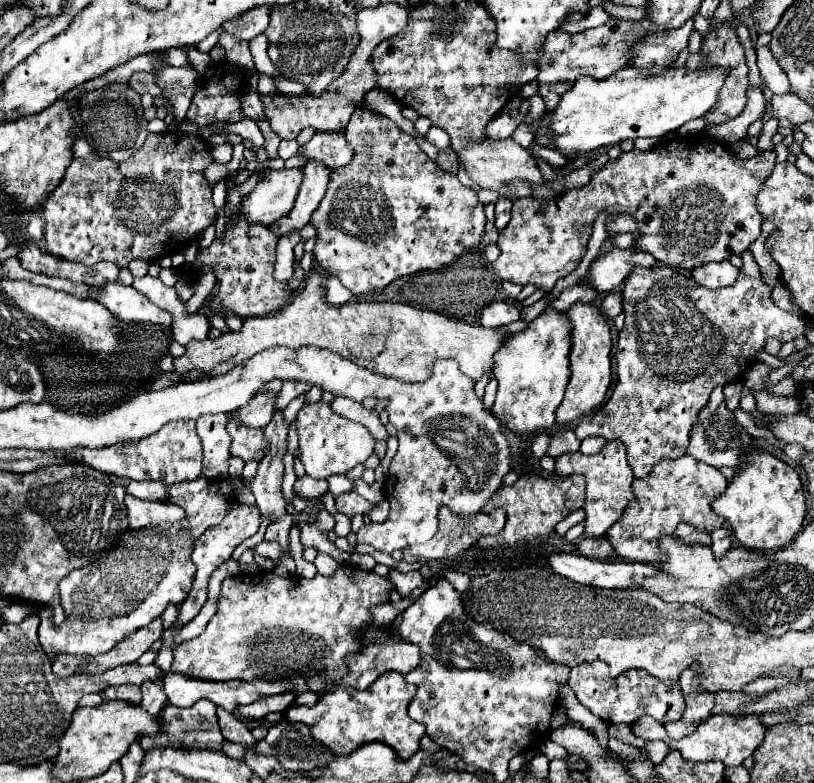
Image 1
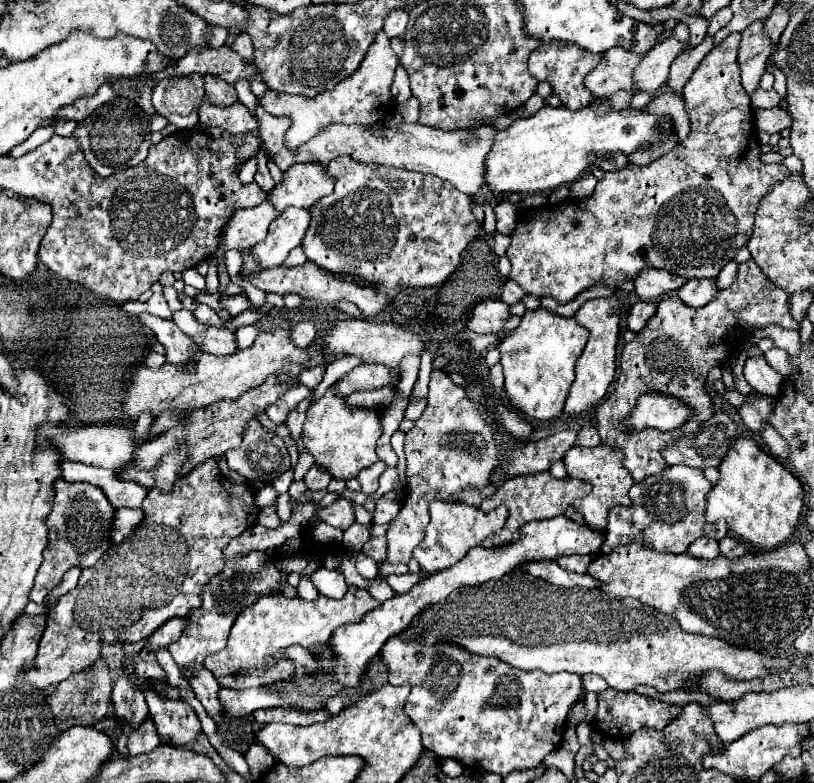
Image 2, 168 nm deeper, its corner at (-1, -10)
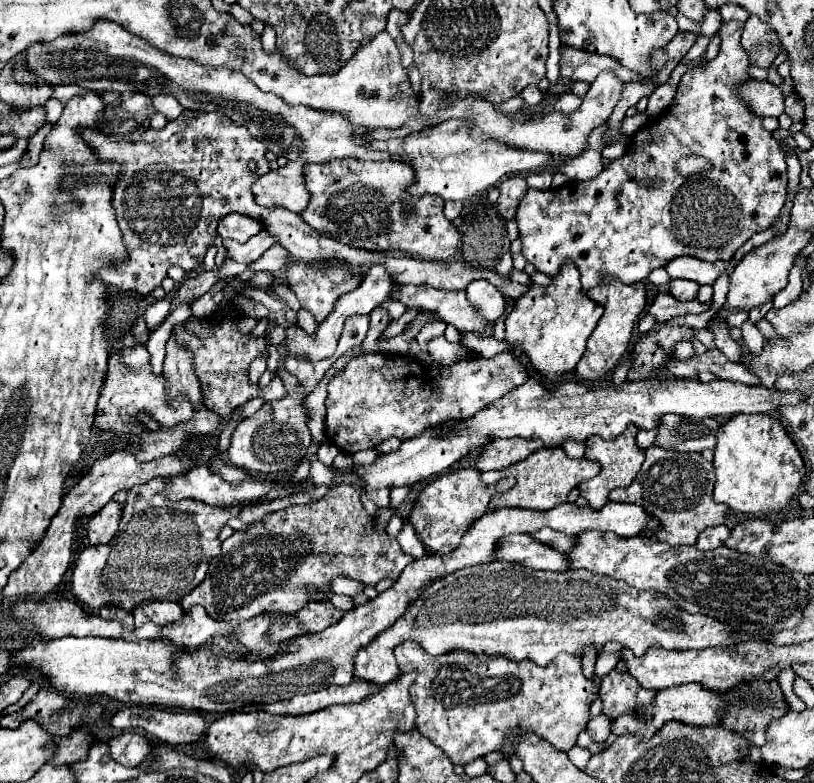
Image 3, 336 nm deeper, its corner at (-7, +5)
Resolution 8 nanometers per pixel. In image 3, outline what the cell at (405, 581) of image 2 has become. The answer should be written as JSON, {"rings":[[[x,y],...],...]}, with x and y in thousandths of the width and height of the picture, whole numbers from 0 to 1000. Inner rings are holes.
{"rings":[[[416,617],[416,619],[407,622],[407,627],[404,627],[397,637],[392,637],[392,640],[387,640],[387,642],[380,642],[380,645],[357,645],[357,648],[353,648],[353,650],[330,655],[321,668],[306,670],[306,676],[301,676],[301,678],[289,678],[281,688],[276,688],[274,696],[271,696],[271,706],[269,706],[267,711],[262,711],[262,716],[257,719],[257,732],[254,732],[252,742],[249,742],[247,747],[242,747],[242,752],[237,752],[237,757],[232,757],[232,760],[225,762],[225,778],[232,778],[235,773],[244,770],[244,773],[249,773],[249,775],[254,778],[254,783],[257,783],[262,791],[274,791],[274,793],[306,791],[306,788],[313,788],[313,785],[321,783],[321,780],[365,783],[365,780],[372,778],[380,768],[387,768],[387,765],[380,762],[380,757],[377,757],[377,750],[380,750],[380,747],[385,747],[392,757],[399,760],[397,768],[404,768],[404,762],[407,762],[404,747],[407,747],[407,742],[409,742],[412,737],[439,739],[439,742],[443,742],[443,745],[448,745],[448,747],[463,747],[468,739],[483,739],[483,742],[488,742],[488,737],[493,734],[493,729],[495,729],[505,716],[507,716],[507,711],[502,711],[502,709],[498,709],[498,706],[493,704],[493,696],[488,693],[488,688],[480,688],[475,681],[466,681],[466,678],[461,676],[461,660],[453,658],[453,655],[448,653],[448,648],[443,645],[443,640],[441,640],[441,627],[439,627],[434,619]]]}

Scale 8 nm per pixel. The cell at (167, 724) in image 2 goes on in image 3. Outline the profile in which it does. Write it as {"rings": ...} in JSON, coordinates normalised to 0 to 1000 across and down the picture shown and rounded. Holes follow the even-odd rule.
{"rings":[[[183,768],[183,773],[168,773],[168,778],[163,778],[163,788],[168,801],[181,793],[188,793],[193,798],[205,798],[222,793],[225,778],[220,770],[210,768]]]}

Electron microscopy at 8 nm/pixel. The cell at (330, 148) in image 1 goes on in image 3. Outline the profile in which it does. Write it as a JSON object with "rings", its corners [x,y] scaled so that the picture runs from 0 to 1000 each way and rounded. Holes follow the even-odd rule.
{"rings":[[[355,206],[350,213],[321,223],[311,234],[311,249],[321,264],[350,264],[360,272],[370,272],[382,252],[372,229],[372,208]]]}

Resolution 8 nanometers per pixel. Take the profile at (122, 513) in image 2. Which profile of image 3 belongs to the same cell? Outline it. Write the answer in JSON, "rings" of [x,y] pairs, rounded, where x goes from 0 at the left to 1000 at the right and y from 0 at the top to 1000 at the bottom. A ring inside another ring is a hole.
{"rings":[[[134,640],[119,658],[114,658],[107,670],[109,696],[129,696],[136,691],[144,681],[149,655],[151,650],[144,645],[144,640]]]}

